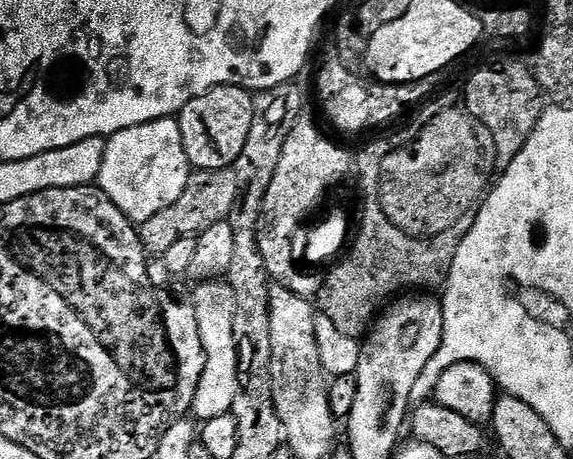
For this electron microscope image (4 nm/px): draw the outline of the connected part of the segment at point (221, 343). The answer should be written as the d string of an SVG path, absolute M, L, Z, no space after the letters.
M228 281L198 282L193 288L195 289L193 295L191 294L191 302L197 314L199 333L205 346L205 372L201 375L201 384L195 393L192 414L194 416L198 415L198 420L204 421L214 419L220 415L230 414L233 402L235 401L235 395L240 389L237 337L233 328L233 316L237 313L237 306L235 305L235 293Z

